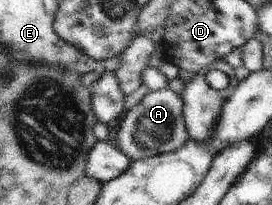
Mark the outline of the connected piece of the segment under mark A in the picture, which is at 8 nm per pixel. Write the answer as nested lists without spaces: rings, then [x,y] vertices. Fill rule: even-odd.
[[[170,89],[151,91],[140,103],[122,116],[123,121],[118,130],[118,150],[130,158],[130,162],[152,158],[159,154],[176,152],[188,142],[183,116],[183,98]]]

